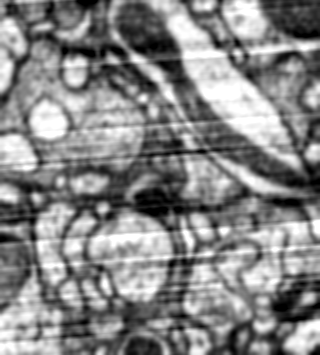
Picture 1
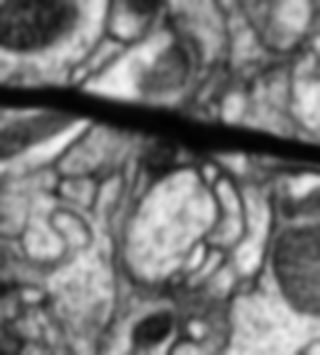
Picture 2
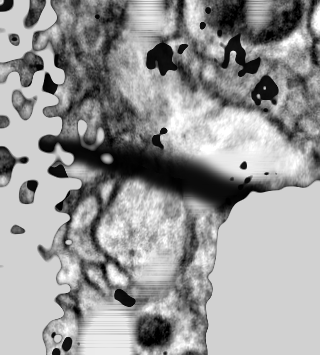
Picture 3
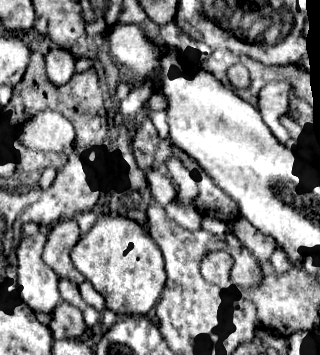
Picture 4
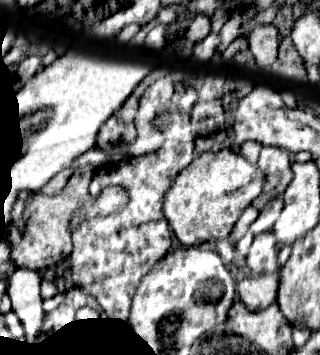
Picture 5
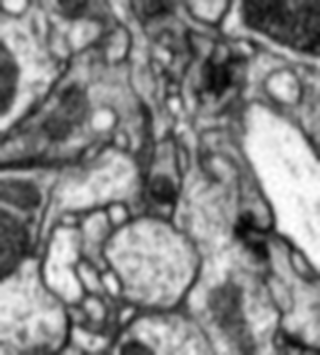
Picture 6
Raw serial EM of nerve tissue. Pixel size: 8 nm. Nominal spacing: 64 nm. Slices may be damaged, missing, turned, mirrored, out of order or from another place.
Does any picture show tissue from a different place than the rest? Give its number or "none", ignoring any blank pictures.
none

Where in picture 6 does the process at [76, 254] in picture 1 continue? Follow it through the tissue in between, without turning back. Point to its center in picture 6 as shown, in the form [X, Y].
[96, 228]

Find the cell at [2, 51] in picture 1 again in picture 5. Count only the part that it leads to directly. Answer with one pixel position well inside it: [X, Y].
[309, 37]

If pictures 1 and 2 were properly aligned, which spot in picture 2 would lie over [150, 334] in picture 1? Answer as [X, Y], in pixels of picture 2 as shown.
[145, 315]

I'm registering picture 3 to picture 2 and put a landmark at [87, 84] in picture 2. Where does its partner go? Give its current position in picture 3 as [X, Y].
[202, 90]

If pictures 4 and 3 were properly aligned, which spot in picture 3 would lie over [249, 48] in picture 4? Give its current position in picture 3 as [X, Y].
[253, 48]

